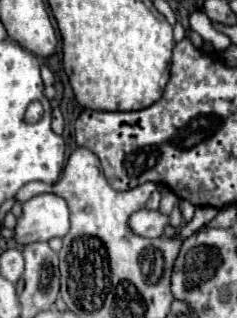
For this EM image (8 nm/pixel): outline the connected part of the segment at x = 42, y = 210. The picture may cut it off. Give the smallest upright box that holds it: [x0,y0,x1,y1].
[16,193,70,245]

